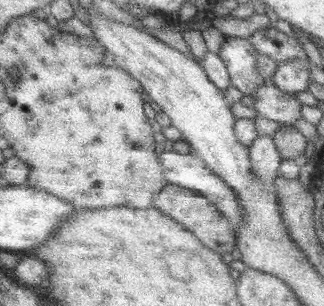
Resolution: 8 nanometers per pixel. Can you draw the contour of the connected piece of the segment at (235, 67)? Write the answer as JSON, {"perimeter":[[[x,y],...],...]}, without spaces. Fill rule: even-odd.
{"perimeter":[[[226,38],[220,54],[230,69],[233,85],[244,94],[253,96],[258,89],[273,82],[262,74],[260,59],[263,54],[249,38]]]}

